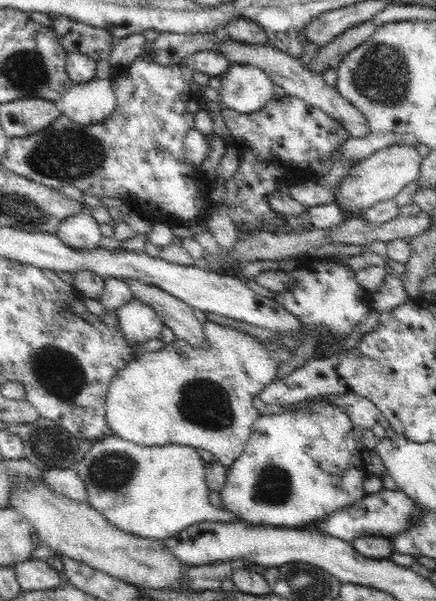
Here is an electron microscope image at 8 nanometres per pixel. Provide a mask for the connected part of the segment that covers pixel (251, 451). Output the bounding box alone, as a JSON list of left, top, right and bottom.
[219,396,369,528]

